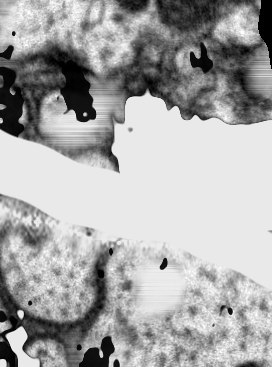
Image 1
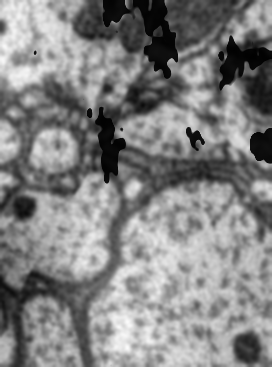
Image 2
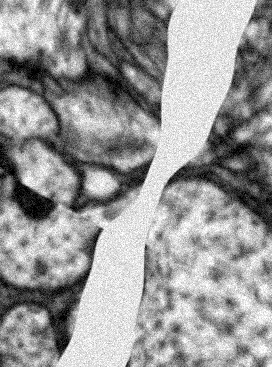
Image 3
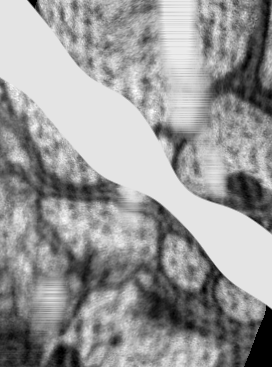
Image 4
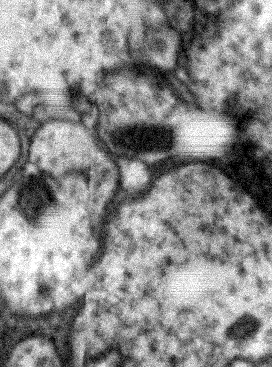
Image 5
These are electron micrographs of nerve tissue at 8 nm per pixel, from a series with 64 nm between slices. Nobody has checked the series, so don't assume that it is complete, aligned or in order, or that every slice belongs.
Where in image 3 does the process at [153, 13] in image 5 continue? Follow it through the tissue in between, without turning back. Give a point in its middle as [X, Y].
[97, 22]

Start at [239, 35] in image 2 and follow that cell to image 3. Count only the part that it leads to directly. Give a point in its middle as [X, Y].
[252, 36]

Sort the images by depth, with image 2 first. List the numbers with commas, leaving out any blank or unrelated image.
2, 1, 4, 3, 5

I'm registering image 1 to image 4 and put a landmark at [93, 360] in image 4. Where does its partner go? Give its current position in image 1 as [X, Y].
[98, 4]

